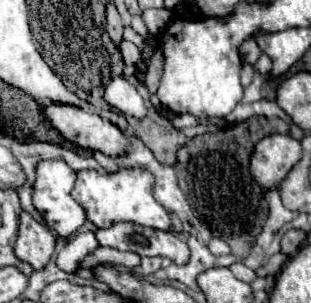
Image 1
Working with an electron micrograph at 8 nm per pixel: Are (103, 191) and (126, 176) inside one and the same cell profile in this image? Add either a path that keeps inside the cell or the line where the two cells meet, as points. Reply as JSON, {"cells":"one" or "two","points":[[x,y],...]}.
{"cells":"one","points":[[110,184]]}

